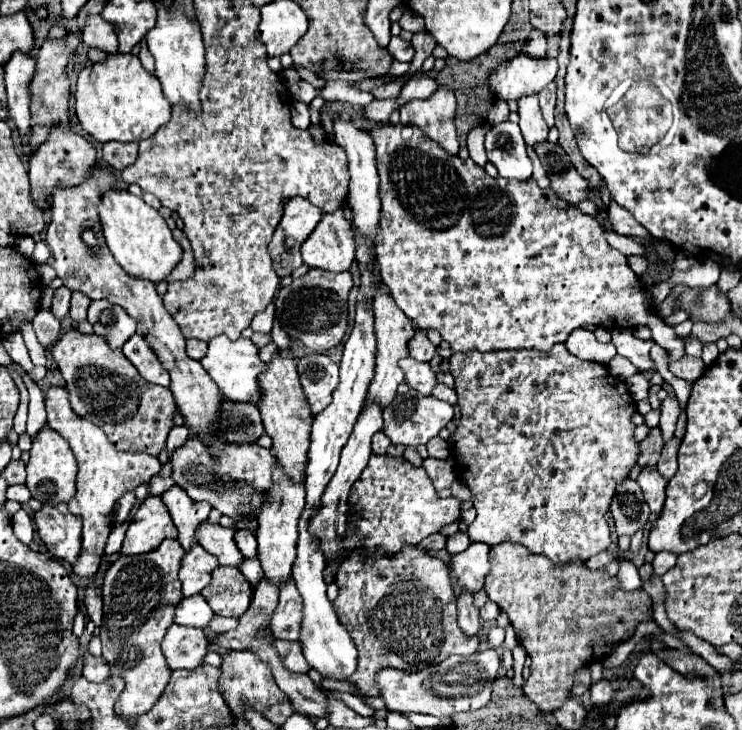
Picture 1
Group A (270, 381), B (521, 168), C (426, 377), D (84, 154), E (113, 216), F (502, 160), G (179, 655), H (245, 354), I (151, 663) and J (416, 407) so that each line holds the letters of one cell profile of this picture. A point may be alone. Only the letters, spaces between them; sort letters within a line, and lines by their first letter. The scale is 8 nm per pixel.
A
B F
C
D
E
G
H
I
J

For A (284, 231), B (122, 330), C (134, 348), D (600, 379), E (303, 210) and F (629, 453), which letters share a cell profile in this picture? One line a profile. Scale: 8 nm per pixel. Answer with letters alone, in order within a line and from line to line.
A E
B
C
D F

